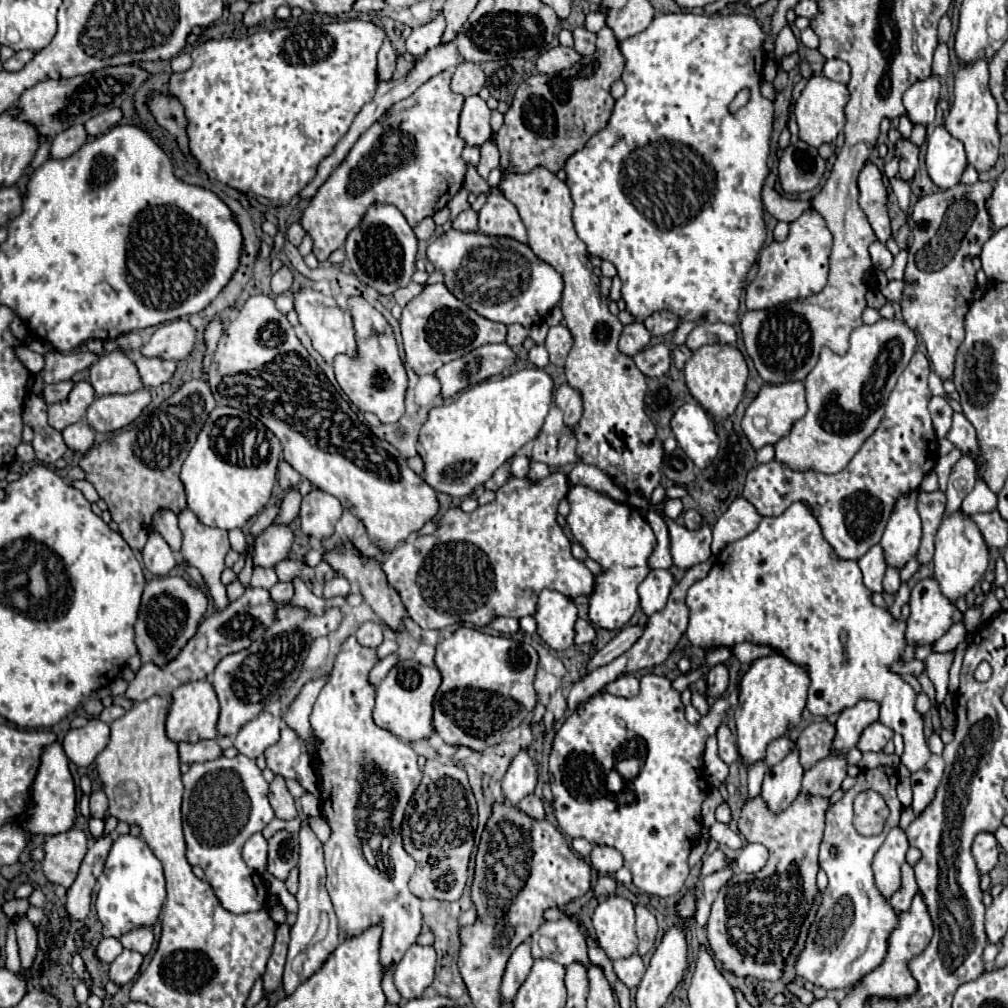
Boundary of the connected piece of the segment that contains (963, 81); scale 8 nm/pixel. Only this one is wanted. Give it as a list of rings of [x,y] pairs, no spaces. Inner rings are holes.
[[[979,58],[975,66],[963,66],[963,62],[957,64],[955,70],[955,96],[951,104],[951,112],[945,118],[945,128],[951,136],[959,138],[965,146],[967,160],[971,166],[975,166],[979,172],[989,170],[997,156],[999,156],[999,132],[997,132],[997,102],[989,92],[989,60]]]

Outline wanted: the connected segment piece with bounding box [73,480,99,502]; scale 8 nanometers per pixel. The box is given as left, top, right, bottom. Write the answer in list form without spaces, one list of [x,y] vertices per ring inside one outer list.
[[[87,480],[73,482],[73,486],[75,486],[77,490],[81,490],[81,492],[83,492],[83,496],[85,496],[89,502],[99,502],[99,494],[97,494],[97,490],[95,490]]]

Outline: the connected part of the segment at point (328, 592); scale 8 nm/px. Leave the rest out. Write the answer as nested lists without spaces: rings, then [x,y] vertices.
[[[335,576],[333,580],[329,580],[329,582],[325,584],[325,590],[323,590],[325,598],[333,598],[333,596],[347,596],[349,592],[351,592],[351,586],[349,586],[349,582],[347,582],[343,576]]]

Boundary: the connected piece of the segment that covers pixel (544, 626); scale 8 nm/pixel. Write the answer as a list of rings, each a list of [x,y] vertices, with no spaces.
[[[543,590],[539,594],[533,618],[537,622],[537,634],[553,650],[565,650],[573,644],[575,634],[573,626],[577,620],[577,608],[567,596],[555,590]]]

